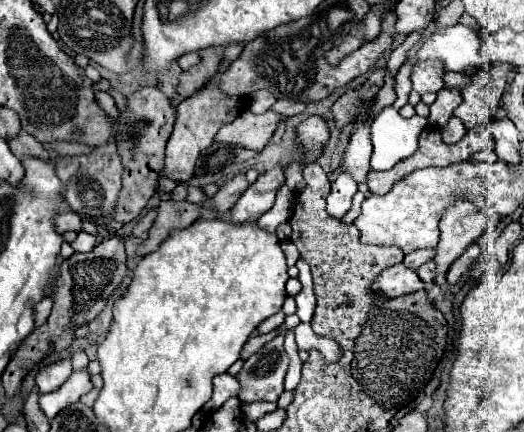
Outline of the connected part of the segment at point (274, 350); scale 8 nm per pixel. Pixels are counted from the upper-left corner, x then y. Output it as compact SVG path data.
M281 326L277 336L259 348L251 358L245 360L241 372L235 376L241 384L237 398L243 404L249 402L277 402L283 392L283 378L287 372L289 358L283 350L287 328Z

